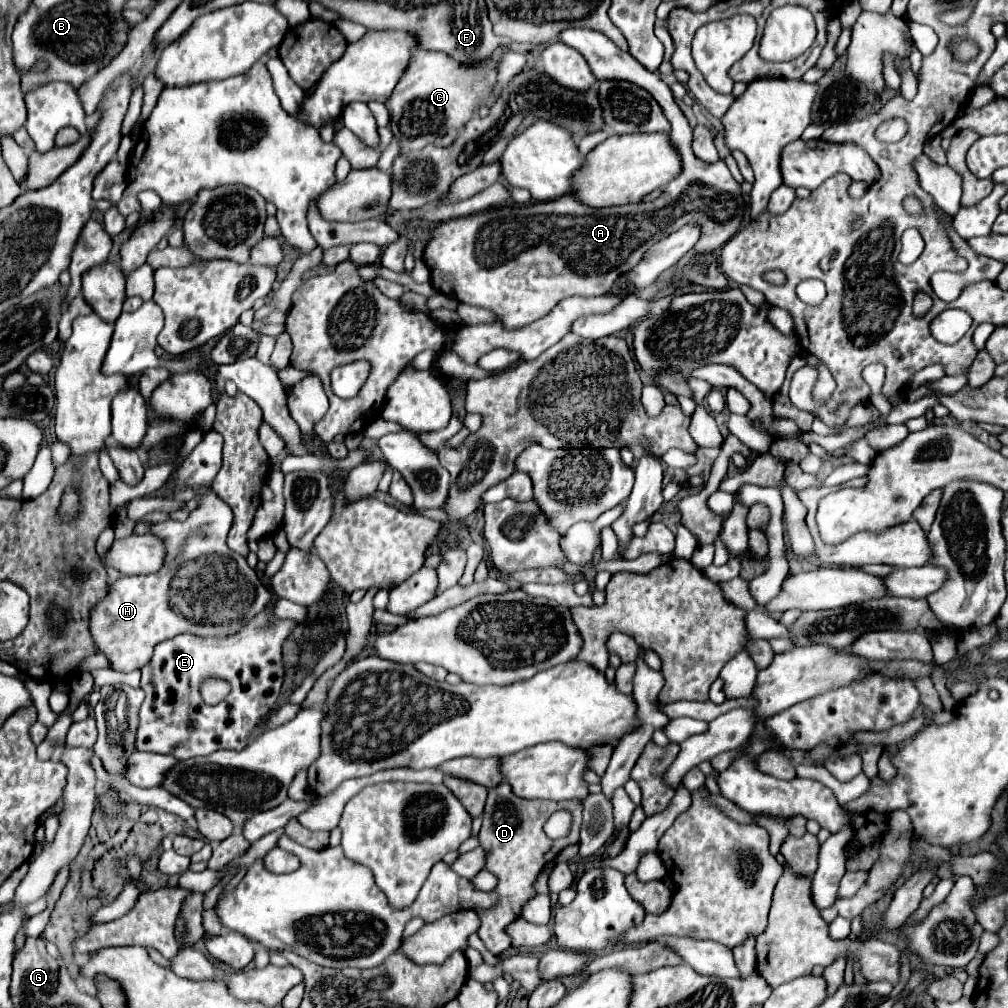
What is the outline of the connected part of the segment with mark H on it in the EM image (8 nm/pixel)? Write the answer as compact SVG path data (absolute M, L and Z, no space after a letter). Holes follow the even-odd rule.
M203 488L203 492L197 496L199 508L189 514L185 522L161 522L153 524L151 532L155 536L161 536L167 542L167 558L165 566L147 576L125 576L117 580L111 588L105 600L101 600L91 614L91 634L93 640L109 660L111 666L119 672L133 672L141 670L145 664L149 664L153 656L153 648L177 634L189 632L203 638L225 638L237 634L243 626L247 626L259 612L273 606L273 592L259 580L255 570L247 564L245 556L233 552L227 546L227 534L233 524L233 512L229 506L221 502L213 494L211 488ZM249 582L253 582L253 590L257 590L257 598L249 602Z

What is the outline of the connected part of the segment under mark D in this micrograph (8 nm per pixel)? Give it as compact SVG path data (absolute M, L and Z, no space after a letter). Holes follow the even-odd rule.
M501 782L499 786L489 790L489 798L483 812L483 826L479 832L479 842L481 842L481 848L489 852L485 868L499 878L499 884L495 890L501 894L501 906L497 906L497 910L491 910L489 914L481 914L479 938L483 940L485 948L491 954L499 956L507 948L511 948L511 936L505 932L505 928L521 916L523 906L533 898L533 894L537 894L535 882L539 872L545 868L545 864L553 862L563 848L579 844L581 812L583 812L581 800L563 800L563 802L525 800L515 796L507 782ZM557 810L569 810L573 814L573 828L567 838L549 840L543 832L543 824Z

